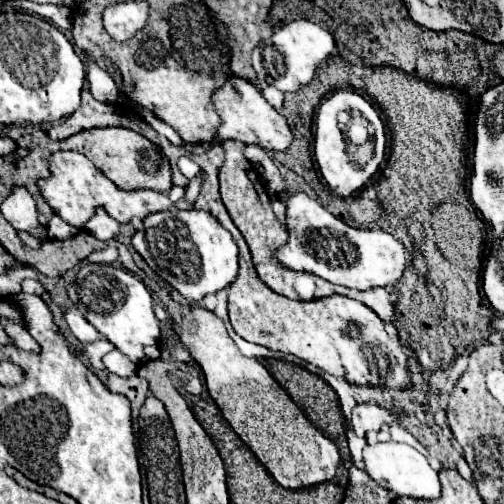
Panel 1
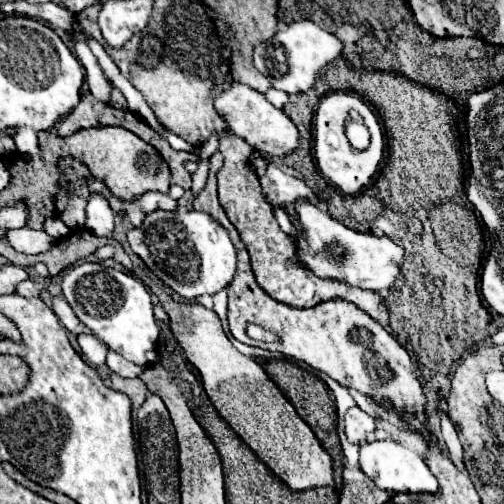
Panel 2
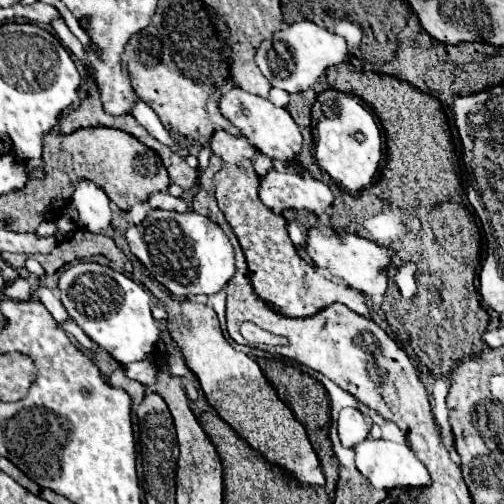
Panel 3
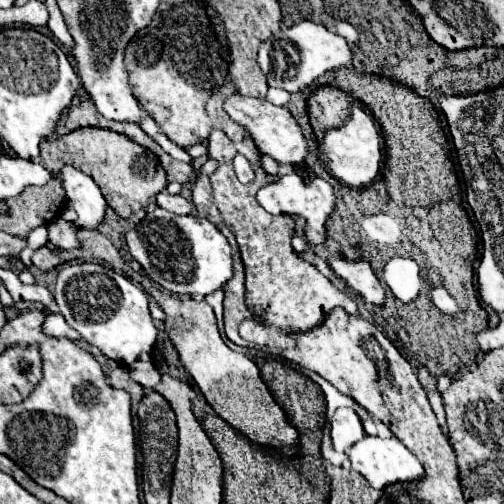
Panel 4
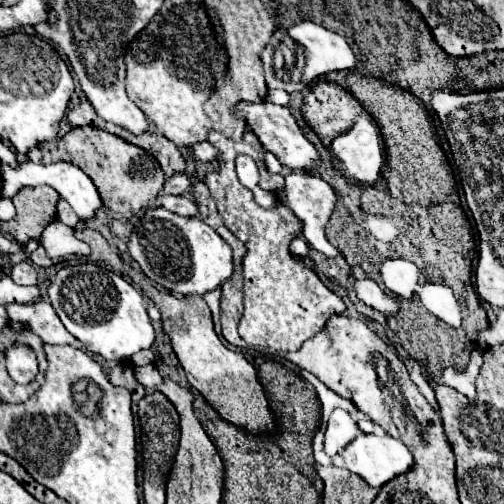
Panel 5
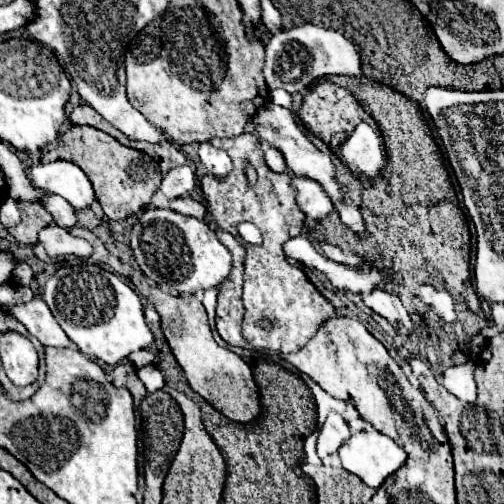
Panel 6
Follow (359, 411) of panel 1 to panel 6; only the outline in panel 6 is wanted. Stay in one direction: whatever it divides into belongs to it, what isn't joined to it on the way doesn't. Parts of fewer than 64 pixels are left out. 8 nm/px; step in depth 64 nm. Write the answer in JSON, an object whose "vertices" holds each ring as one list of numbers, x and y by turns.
{"vertices":[[332,412,324,426,320,428,320,436,316,440,316,454,320,458,326,458,326,456,332,456,338,452,340,444,344,444,344,440,350,438,350,428,348,424,340,418,340,414]]}

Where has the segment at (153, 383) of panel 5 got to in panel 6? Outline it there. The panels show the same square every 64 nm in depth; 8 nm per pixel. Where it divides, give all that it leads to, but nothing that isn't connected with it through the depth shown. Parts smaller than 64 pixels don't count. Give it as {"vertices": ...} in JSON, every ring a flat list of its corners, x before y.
{"vertices":[[144,366,144,368,138,368,138,378,144,382,146,390,148,392,156,392,156,390,162,390,164,388,164,376,160,374,160,370,156,366]]}

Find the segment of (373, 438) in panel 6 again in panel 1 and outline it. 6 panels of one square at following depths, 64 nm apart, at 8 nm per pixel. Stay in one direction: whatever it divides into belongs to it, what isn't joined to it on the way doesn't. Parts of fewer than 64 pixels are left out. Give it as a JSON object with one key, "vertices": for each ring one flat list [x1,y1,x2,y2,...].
{"vertices":[[378,442,378,444,368,444,362,450,366,472,370,478,386,488,396,492,398,496,410,496,410,498,438,498,440,496,440,480,438,472,428,464,426,456,420,454,416,448,408,444,398,444,398,442]]}

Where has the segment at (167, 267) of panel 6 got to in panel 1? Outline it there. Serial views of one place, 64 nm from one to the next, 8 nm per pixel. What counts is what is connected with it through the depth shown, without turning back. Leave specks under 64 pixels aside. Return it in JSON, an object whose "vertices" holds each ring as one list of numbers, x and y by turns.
{"vertices":[[174,208,148,214,144,218,144,230,136,230,132,236,132,246,160,278,192,302,228,288,238,274,236,242,210,212]]}

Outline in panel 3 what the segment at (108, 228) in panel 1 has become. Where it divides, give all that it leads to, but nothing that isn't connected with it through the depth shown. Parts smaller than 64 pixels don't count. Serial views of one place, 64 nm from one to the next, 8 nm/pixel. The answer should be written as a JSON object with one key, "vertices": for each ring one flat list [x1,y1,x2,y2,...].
{"vertices":[[78,180,70,202,76,206,80,214,80,226,84,226,86,230,102,232,110,226,110,200,94,182]]}

